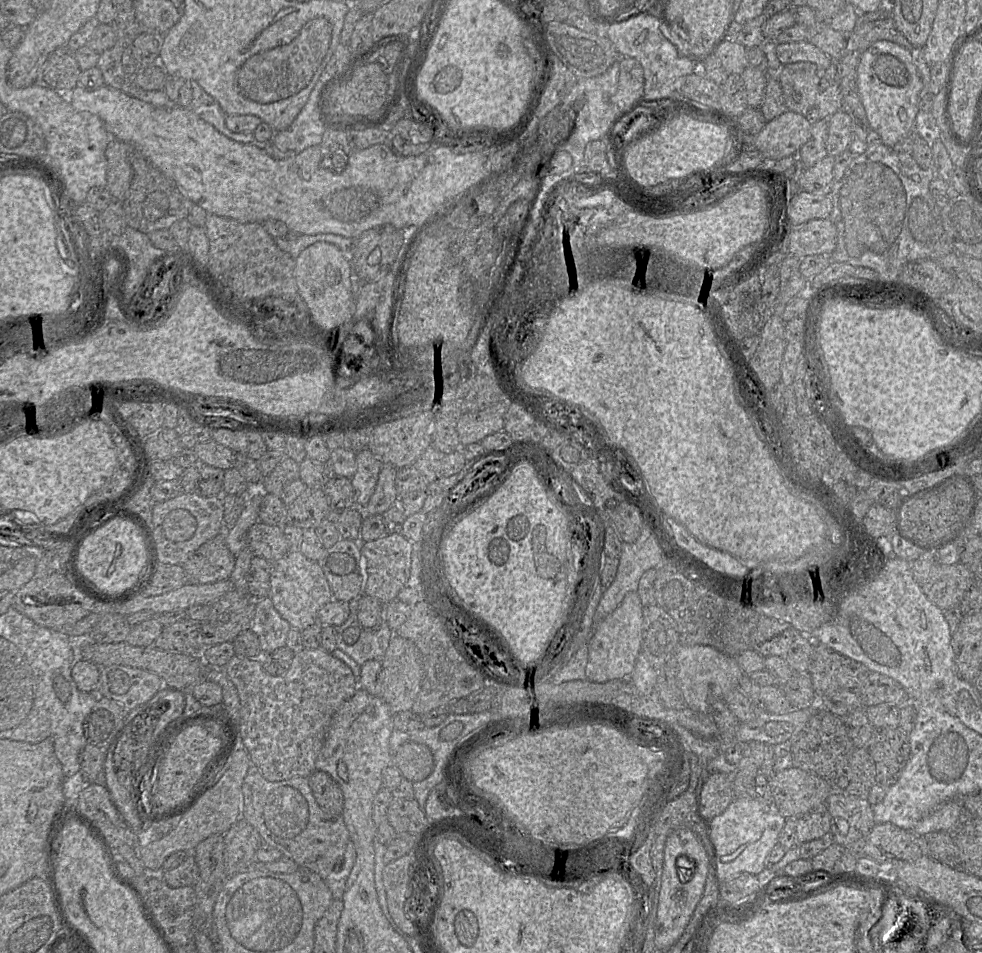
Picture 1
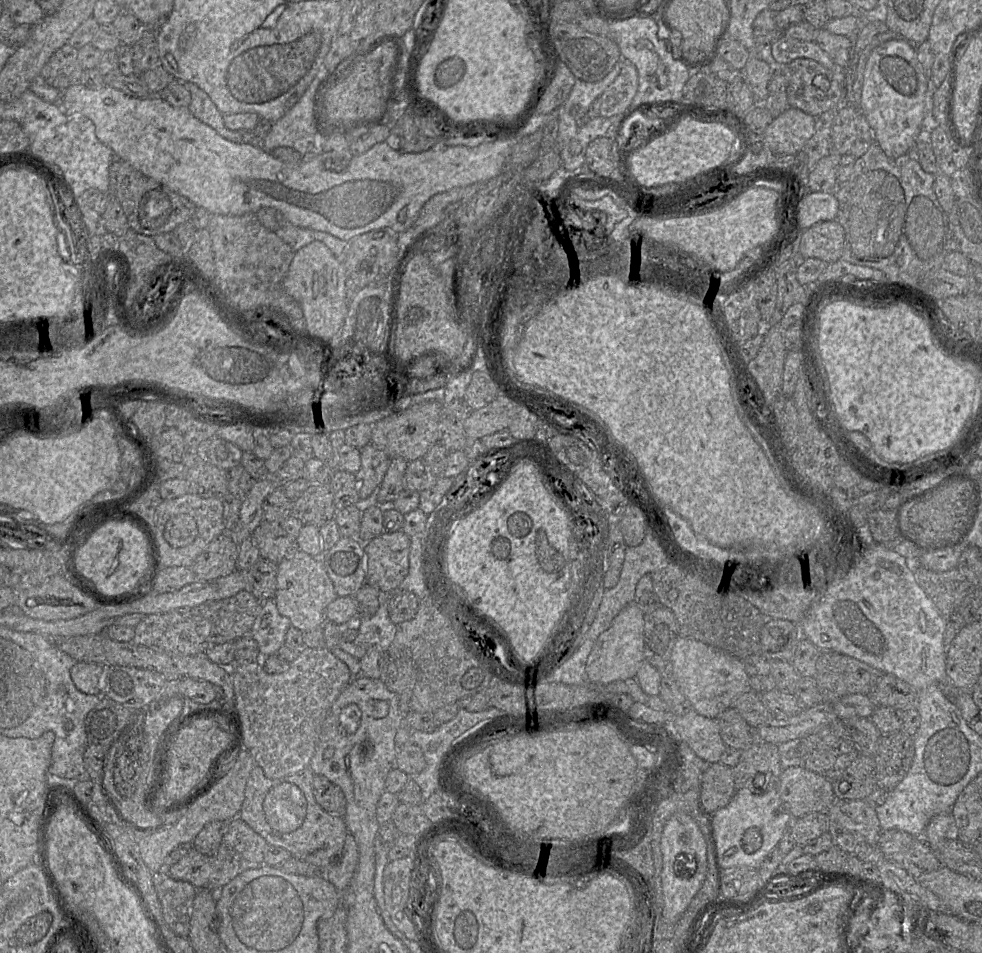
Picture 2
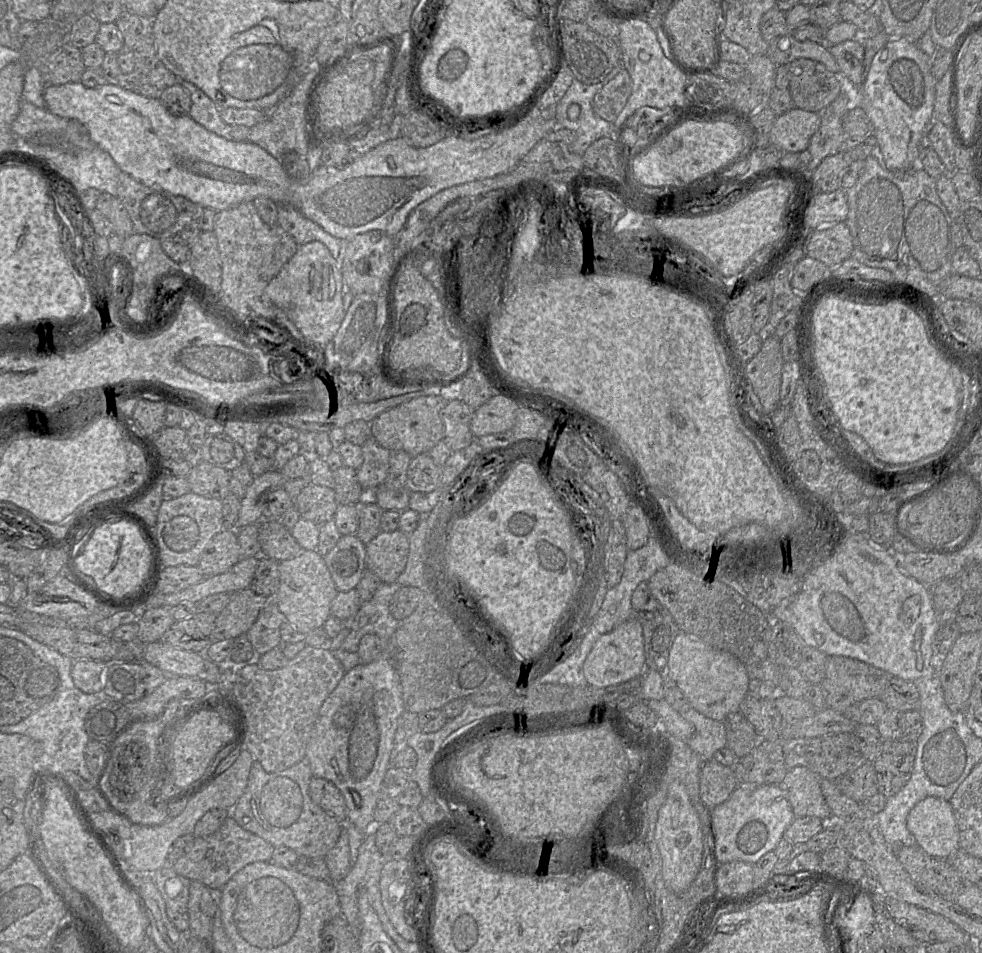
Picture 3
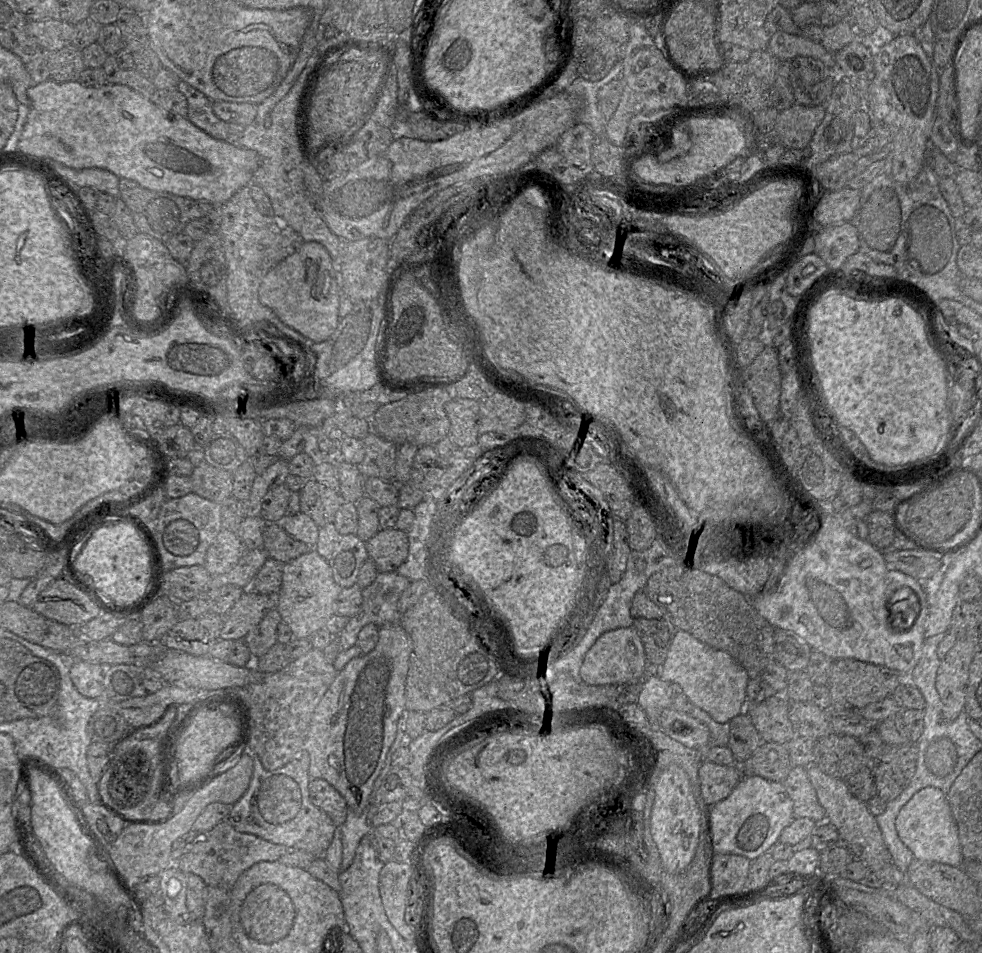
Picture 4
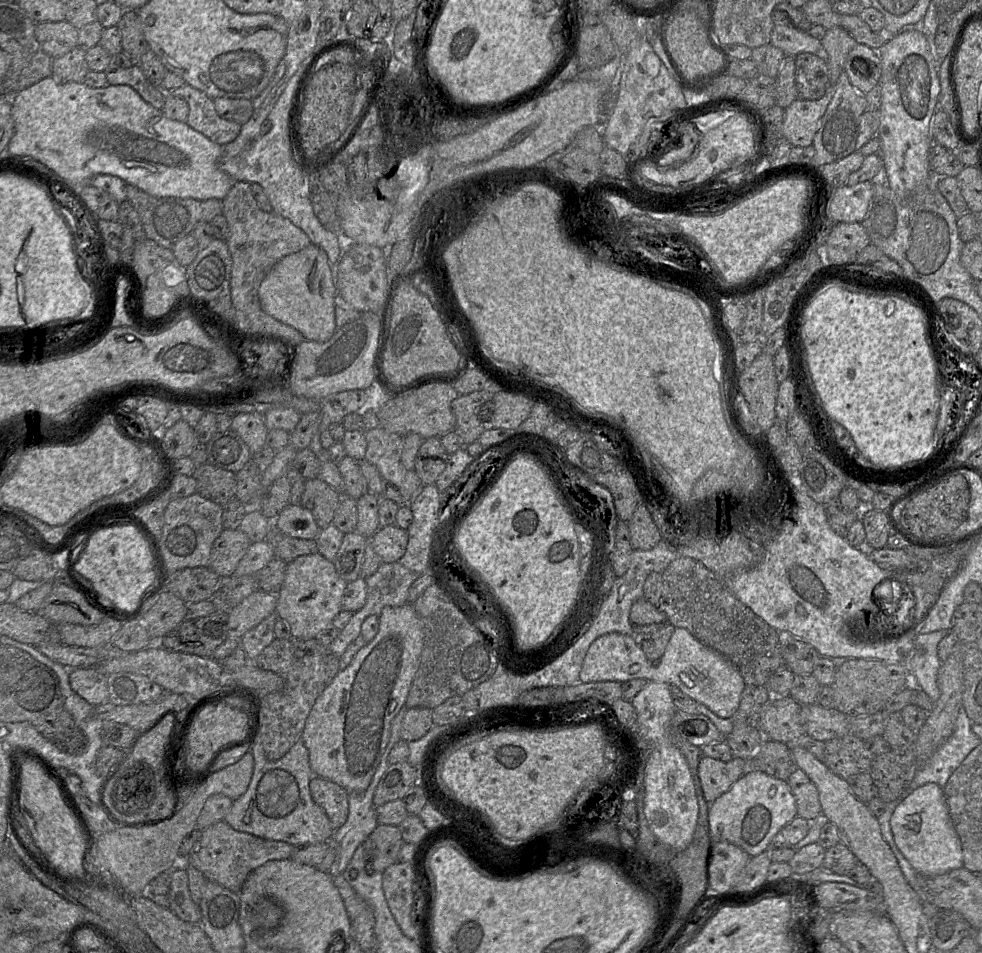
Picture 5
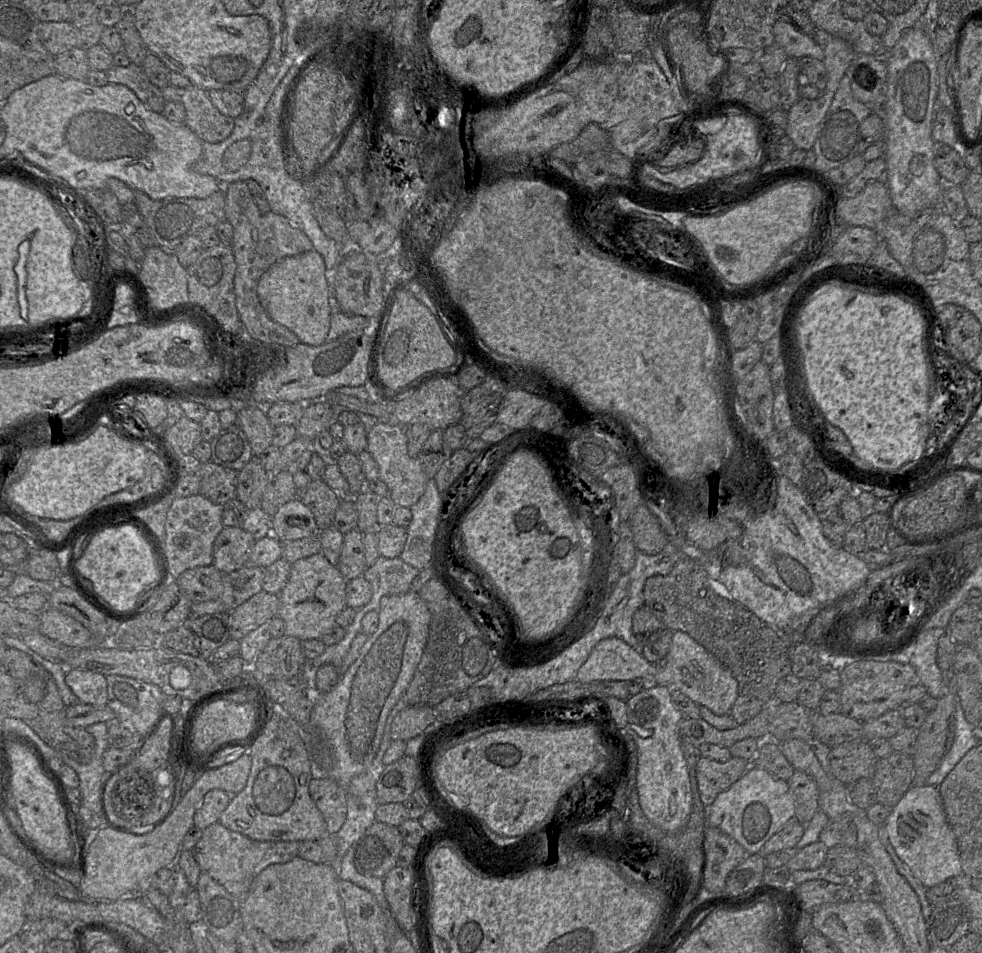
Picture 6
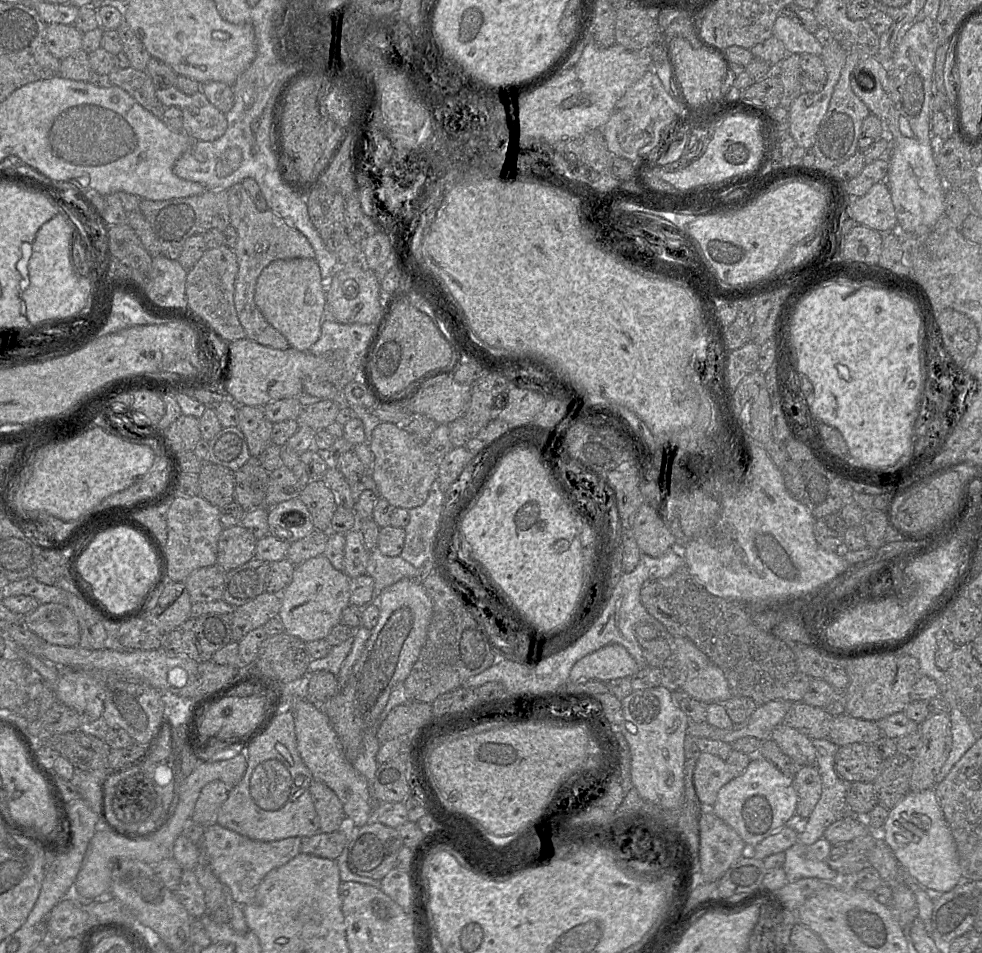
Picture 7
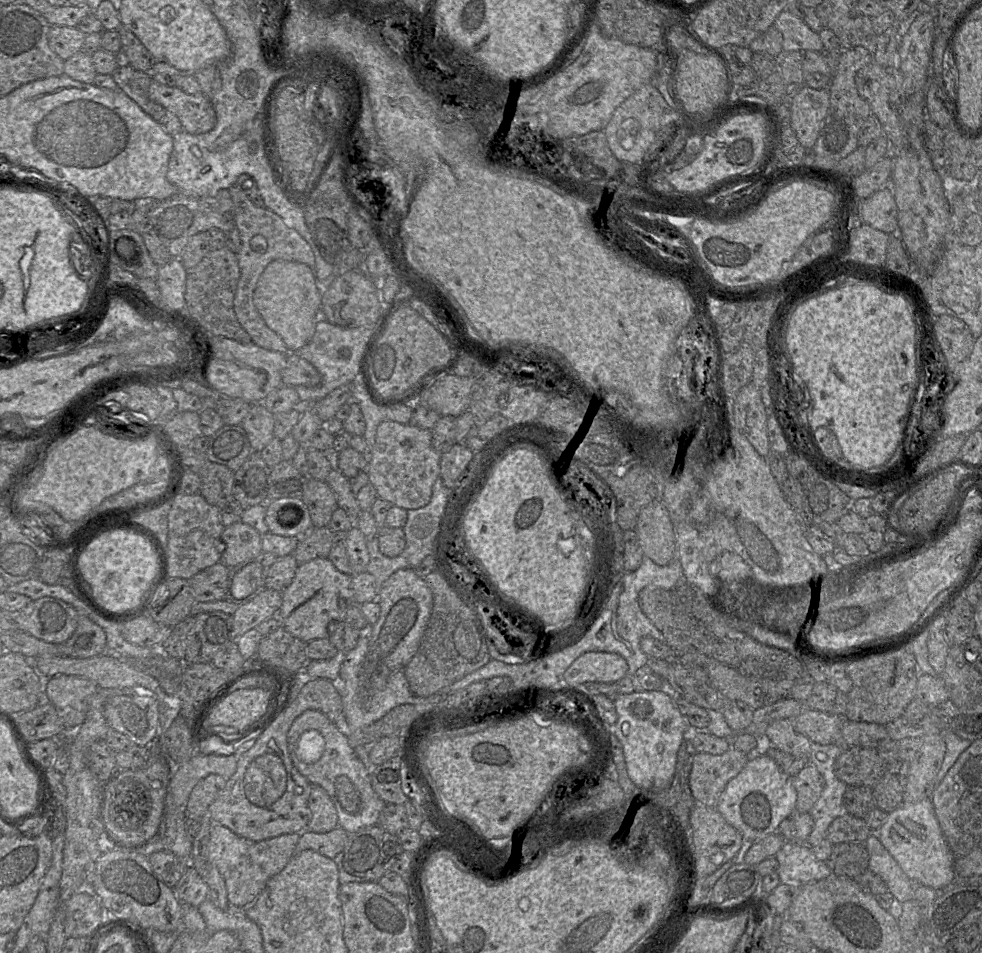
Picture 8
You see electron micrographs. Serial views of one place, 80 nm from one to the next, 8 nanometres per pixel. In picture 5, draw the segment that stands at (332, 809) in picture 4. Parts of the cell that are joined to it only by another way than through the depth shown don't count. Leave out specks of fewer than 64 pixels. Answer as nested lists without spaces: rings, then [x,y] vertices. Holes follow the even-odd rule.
[[[313,776],[310,792],[315,803],[326,813],[333,829],[337,830],[343,826],[348,818],[348,791],[332,781]]]

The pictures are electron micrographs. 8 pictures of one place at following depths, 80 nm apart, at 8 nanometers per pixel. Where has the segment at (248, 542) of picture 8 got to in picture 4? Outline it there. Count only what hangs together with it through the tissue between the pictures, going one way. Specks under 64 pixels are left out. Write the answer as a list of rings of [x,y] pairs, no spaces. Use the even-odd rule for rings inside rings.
[[[222,529],[207,551],[204,567],[211,575],[224,574],[237,564],[245,551],[236,531]]]

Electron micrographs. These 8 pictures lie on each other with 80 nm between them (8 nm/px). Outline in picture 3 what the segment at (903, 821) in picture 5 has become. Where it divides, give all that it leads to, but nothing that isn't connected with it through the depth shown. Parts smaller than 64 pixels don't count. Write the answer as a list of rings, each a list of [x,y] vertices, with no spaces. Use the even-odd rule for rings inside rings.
[[[927,797],[907,816],[907,828],[916,844],[930,856],[949,859],[959,847],[959,829],[950,802]]]

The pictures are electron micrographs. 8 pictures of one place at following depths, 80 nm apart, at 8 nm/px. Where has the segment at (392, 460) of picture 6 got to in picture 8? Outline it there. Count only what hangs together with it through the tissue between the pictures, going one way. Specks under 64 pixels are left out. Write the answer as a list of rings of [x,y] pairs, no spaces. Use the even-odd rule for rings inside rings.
[[[384,420],[377,427],[366,471],[379,498],[407,511],[419,509],[431,499],[433,485],[440,476],[441,455],[432,446],[431,430]]]

